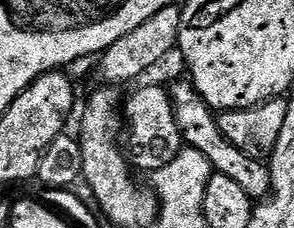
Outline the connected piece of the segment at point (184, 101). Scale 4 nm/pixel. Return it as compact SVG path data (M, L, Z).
M183 78L175 85L170 85L171 105L177 118L177 126L183 135L184 145L188 148L196 148L211 163L212 169L218 175L233 178L245 190L245 194L251 197L252 201L258 202L270 193L271 170L266 163L263 164L258 155L242 152L229 138L219 129L219 121L213 109L204 102L201 94L196 90L190 79Z

